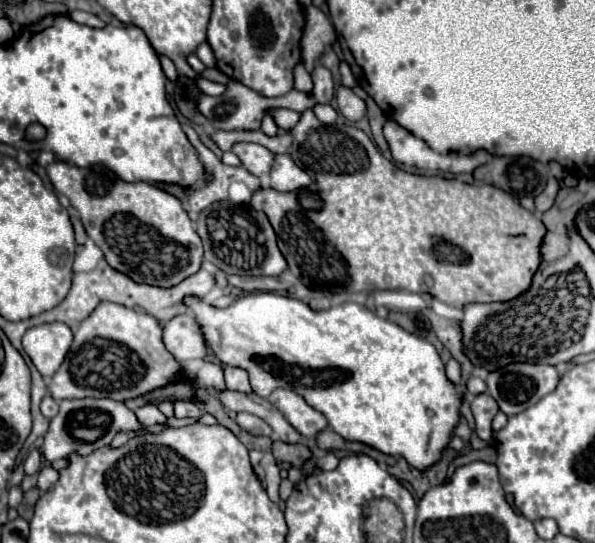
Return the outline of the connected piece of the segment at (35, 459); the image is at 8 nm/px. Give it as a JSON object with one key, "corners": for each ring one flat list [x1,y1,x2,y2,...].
{"corners":[[31,451,27,461,25,461,25,475,35,475,41,467,41,455,39,451]]}

